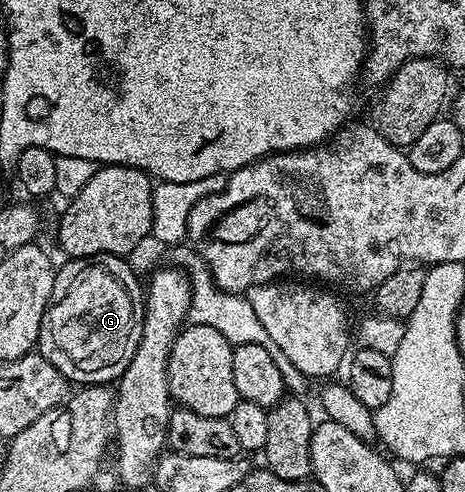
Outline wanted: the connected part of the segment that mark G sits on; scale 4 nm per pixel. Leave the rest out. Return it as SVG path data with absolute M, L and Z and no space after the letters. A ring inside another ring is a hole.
M87 255L84 259L69 258L68 263L59 264L56 276L54 277L54 289L44 313L44 326L40 328L41 340L48 339L49 351L46 351L46 357L58 373L62 373L68 378L69 384L72 385L112 385L121 379L127 366L130 365L131 358L138 349L139 341L143 337L143 319L145 306L145 288L136 280L136 275L132 272L132 267L128 264L127 258L119 255Z

